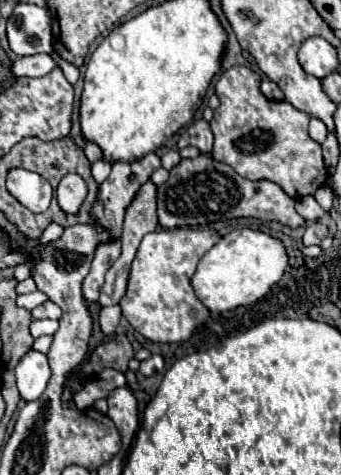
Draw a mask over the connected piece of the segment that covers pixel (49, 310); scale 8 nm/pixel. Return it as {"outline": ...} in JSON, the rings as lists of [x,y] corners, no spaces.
{"outline":[[[44,302],[42,306],[34,308],[32,312],[32,320],[40,320],[40,318],[52,318],[52,320],[60,320],[62,318],[62,310],[50,302]]]}

